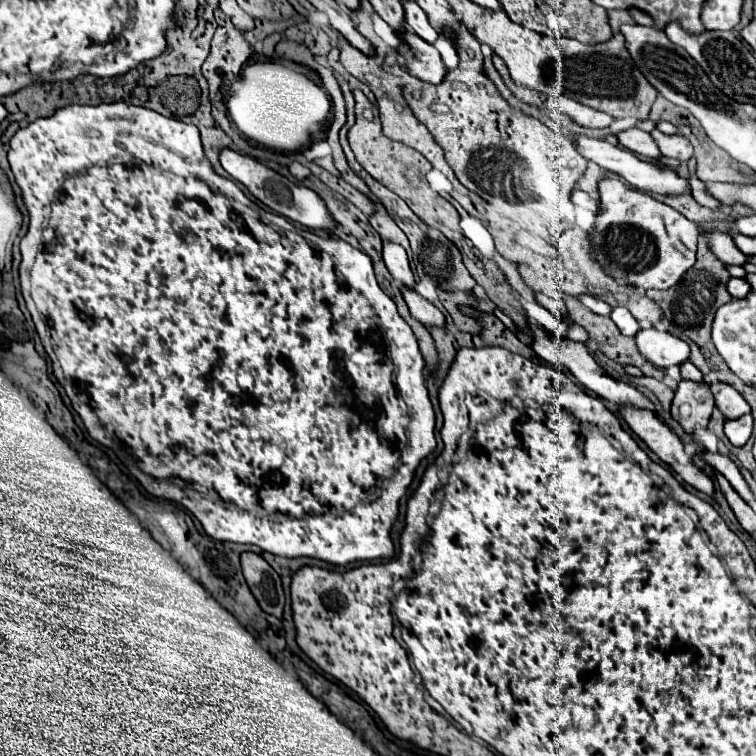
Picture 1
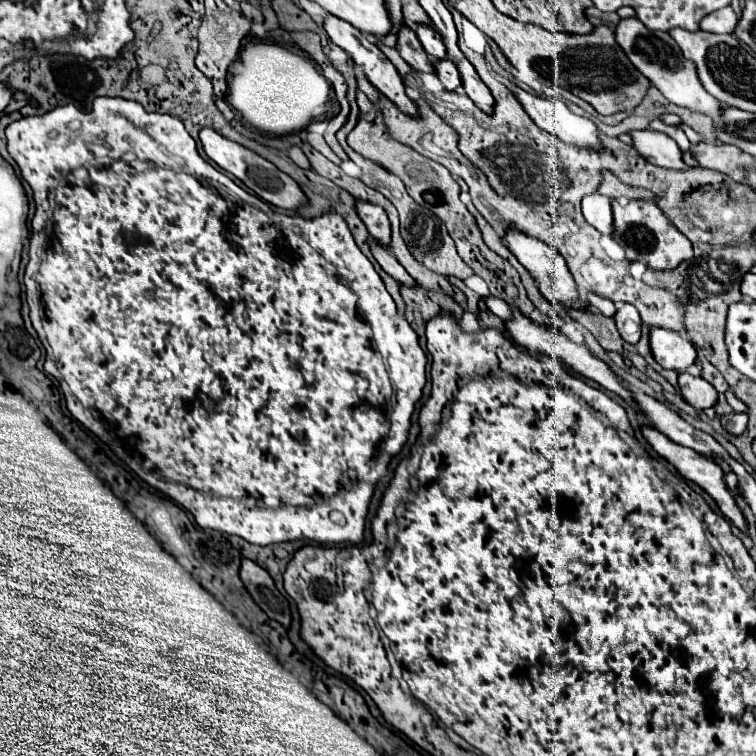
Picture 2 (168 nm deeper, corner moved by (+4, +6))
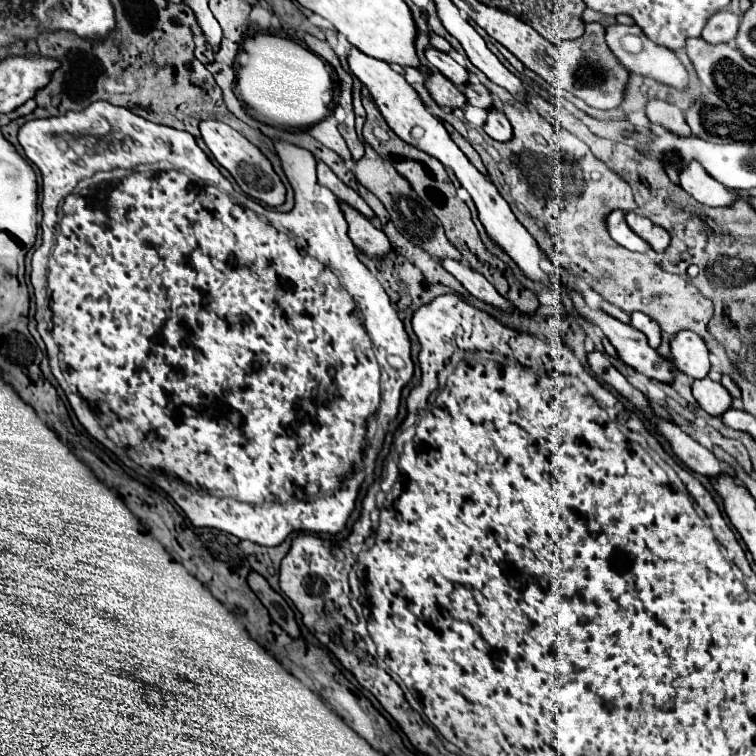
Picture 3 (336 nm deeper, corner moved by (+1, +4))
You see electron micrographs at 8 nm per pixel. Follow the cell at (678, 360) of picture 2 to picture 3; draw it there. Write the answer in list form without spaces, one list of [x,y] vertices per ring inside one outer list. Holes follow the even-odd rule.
[[[682,330],[672,338],[670,360],[680,372],[688,374],[690,378],[704,378],[710,370],[708,348],[704,340],[690,330]]]

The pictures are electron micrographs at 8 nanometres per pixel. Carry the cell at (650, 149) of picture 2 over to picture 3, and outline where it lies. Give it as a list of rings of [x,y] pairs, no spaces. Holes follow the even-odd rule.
[[[696,160],[682,162],[676,166],[676,170],[680,176],[682,188],[688,194],[692,194],[698,202],[702,202],[706,206],[724,206],[724,204],[734,202],[734,194],[730,190],[726,190],[726,186],[722,186],[720,182],[710,178],[706,174],[706,170],[700,166],[700,162],[696,162]]]

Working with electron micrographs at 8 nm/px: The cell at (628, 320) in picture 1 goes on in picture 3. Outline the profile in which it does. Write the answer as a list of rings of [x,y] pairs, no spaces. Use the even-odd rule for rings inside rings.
[[[632,312],[630,326],[636,328],[636,330],[640,330],[640,332],[644,332],[646,338],[648,338],[648,344],[652,348],[658,348],[658,344],[660,344],[660,326],[652,318],[648,318],[642,312]]]

